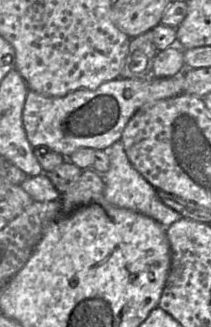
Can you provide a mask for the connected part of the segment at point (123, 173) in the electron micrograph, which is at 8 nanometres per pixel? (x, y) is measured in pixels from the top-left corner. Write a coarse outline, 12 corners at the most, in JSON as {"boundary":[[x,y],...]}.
{"boundary":[[121,140],[104,150],[107,202],[165,228],[182,218],[132,166]]}

